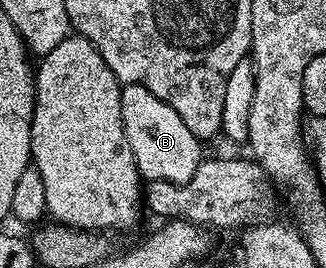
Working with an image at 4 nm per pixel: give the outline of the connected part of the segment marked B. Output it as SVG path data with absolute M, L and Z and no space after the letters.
M126 83L121 89L121 112L127 141L142 180L186 183L193 176L203 158L202 140L197 139L187 125L183 125L183 117L179 117L167 101L159 101L159 97L143 89L143 85Z

